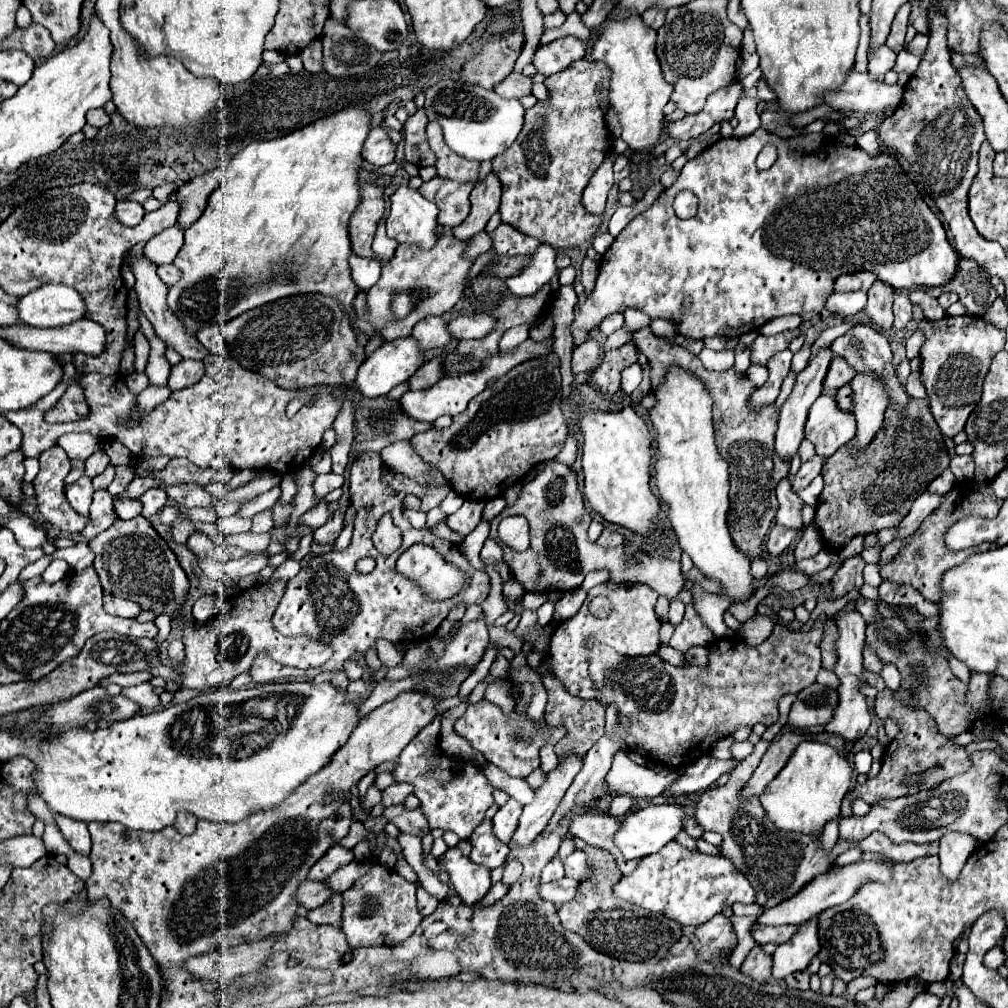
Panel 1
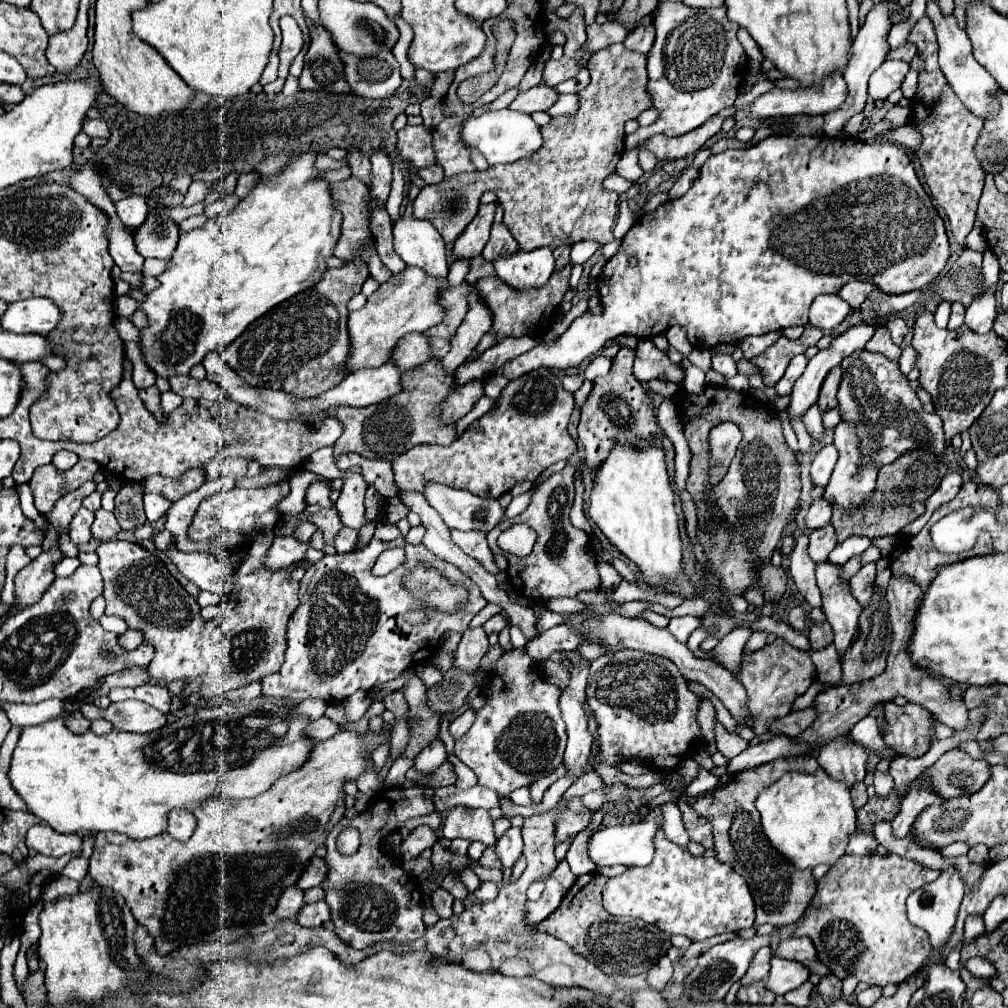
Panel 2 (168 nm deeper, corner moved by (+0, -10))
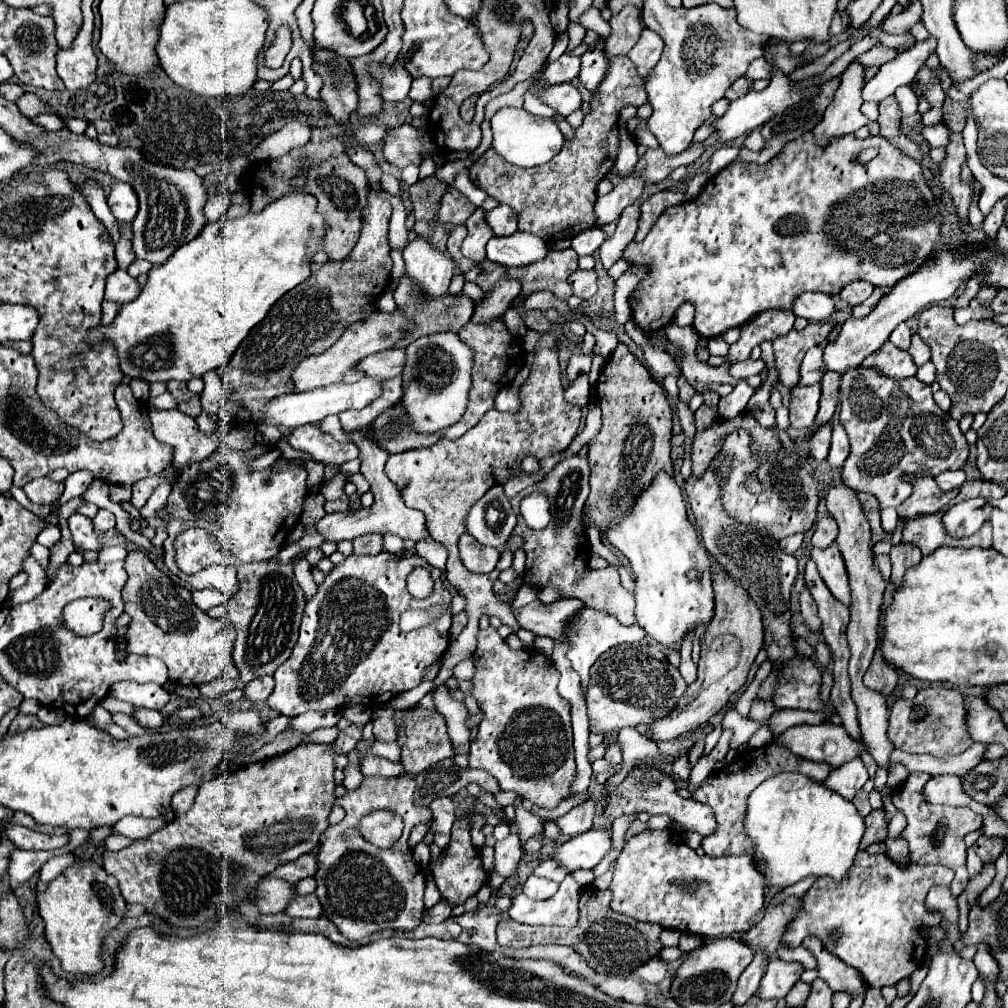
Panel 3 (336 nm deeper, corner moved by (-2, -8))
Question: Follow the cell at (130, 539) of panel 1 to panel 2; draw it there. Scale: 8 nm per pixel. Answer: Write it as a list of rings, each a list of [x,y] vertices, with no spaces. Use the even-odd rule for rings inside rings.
[[[128,540],[102,542],[96,554],[100,558],[98,568],[104,578],[102,596],[106,598],[106,614],[116,614],[124,618],[130,628],[144,630],[144,640],[156,648],[154,660],[150,662],[150,674],[156,680],[166,682],[204,674],[206,664],[200,656],[200,632],[204,620],[200,616],[200,606],[168,572],[164,562],[140,544]]]

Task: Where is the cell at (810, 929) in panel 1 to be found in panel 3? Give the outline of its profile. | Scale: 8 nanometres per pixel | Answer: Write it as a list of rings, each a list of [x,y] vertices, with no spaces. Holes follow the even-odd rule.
[[[772,958],[766,974],[760,980],[758,996],[762,1000],[784,998],[790,992],[790,988],[800,980],[802,970],[804,968],[798,962],[786,962],[786,960],[780,960],[780,958]]]

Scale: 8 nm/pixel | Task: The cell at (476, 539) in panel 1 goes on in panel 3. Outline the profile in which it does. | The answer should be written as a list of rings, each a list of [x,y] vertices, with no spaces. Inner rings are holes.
[[[590,401],[589,411],[586,417],[586,425],[584,430],[578,434],[572,441],[572,444],[563,452],[561,461],[577,454],[590,440],[592,440],[601,428],[601,409],[595,401]]]

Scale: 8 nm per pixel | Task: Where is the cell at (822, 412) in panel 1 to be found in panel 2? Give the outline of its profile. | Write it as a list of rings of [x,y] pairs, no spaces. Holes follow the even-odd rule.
[[[817,403],[813,404],[804,414],[804,426],[814,442],[820,442],[824,438],[824,424],[822,424],[822,412]]]

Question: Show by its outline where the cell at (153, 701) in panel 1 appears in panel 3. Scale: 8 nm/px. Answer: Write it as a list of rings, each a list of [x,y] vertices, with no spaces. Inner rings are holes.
[[[116,682],[110,688],[110,696],[118,698],[118,700],[126,700],[140,708],[154,708],[154,710],[162,710],[170,700],[170,694],[154,682],[148,682],[148,684]]]

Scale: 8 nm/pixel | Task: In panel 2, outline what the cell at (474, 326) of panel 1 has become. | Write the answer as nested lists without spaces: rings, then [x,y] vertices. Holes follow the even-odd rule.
[[[432,338],[434,358],[444,358],[448,352],[450,352],[450,340],[448,338]]]

